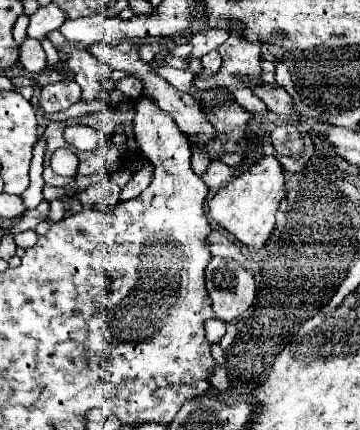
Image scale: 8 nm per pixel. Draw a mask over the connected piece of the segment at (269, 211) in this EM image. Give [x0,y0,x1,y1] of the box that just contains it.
[209,155,285,249]

